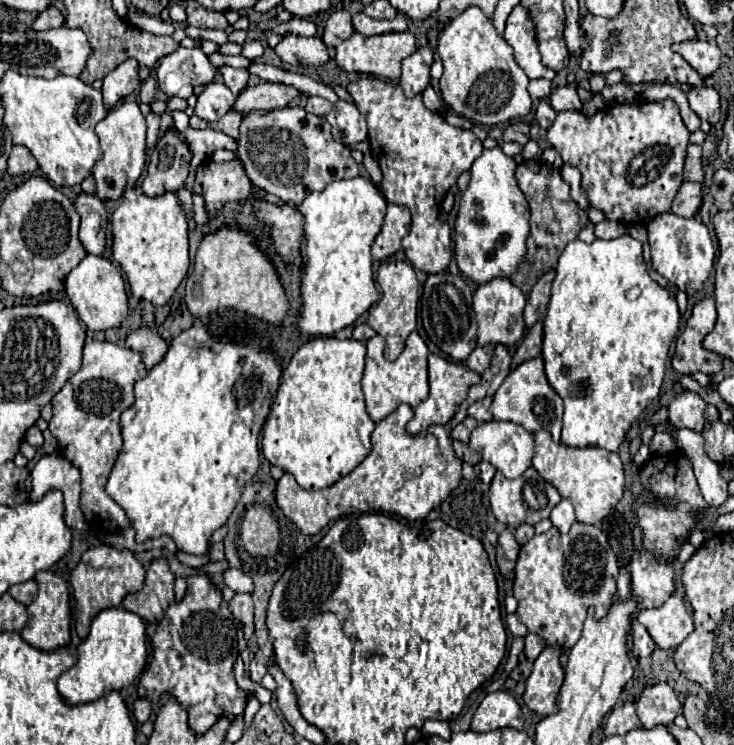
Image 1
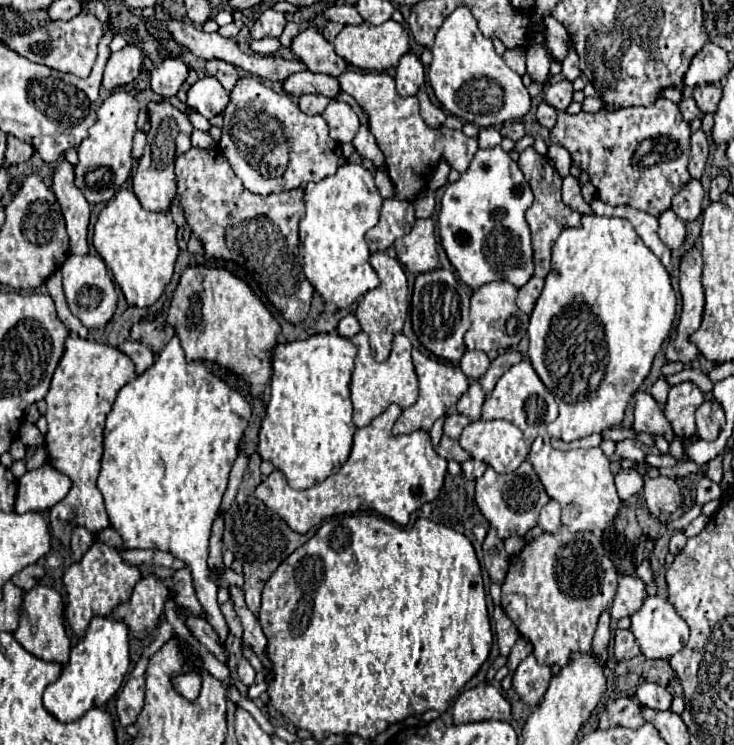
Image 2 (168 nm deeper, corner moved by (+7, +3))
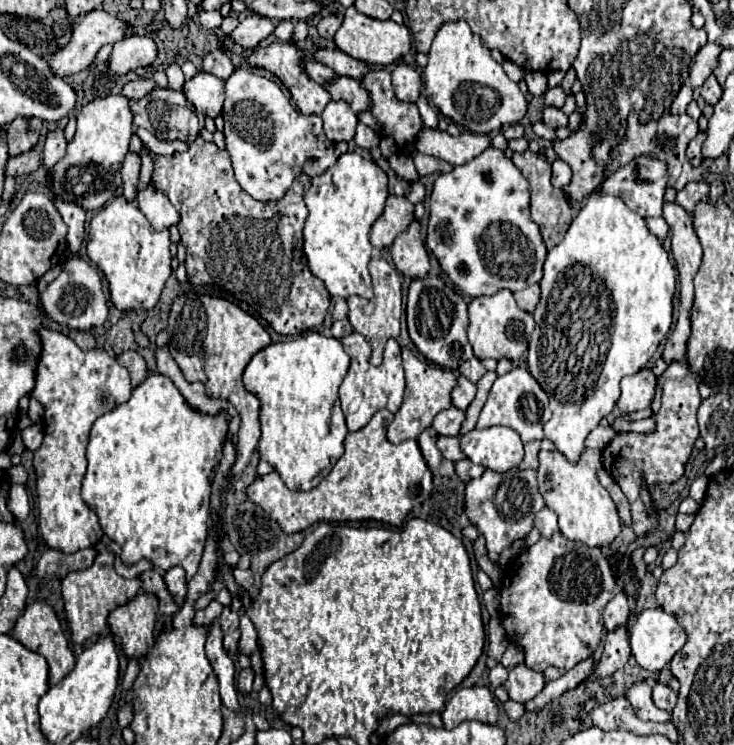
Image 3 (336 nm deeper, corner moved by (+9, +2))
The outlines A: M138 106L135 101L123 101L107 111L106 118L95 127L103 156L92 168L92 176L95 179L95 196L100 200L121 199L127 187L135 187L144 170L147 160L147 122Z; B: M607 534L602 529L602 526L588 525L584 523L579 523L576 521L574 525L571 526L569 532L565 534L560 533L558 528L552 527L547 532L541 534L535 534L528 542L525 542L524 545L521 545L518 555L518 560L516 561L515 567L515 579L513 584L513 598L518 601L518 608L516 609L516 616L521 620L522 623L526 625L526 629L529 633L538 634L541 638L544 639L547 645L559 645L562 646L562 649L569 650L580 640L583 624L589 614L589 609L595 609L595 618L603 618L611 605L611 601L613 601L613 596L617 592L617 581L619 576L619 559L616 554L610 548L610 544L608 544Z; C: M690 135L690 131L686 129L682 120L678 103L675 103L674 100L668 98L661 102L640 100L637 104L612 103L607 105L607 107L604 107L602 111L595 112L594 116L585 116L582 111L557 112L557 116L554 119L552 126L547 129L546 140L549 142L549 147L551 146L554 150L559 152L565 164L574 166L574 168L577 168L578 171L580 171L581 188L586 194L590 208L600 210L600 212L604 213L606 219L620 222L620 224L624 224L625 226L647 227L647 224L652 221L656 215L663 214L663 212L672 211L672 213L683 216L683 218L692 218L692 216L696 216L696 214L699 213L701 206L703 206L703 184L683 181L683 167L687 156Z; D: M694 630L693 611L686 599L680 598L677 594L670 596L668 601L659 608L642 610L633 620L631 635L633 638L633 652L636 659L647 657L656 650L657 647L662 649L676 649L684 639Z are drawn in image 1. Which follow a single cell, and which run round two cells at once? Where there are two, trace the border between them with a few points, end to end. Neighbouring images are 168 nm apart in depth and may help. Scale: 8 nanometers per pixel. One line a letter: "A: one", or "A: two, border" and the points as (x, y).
A: one
B: one
C: two, border (683, 181), (673, 197), (669, 207), (670, 210)
D: two, border (636, 617), (647, 632), (656, 647)

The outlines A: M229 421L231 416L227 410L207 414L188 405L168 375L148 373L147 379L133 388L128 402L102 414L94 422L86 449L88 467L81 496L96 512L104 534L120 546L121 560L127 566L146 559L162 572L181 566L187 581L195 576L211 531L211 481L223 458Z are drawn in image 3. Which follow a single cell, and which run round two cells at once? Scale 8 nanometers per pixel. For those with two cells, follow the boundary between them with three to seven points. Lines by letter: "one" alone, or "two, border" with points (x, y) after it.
A: one

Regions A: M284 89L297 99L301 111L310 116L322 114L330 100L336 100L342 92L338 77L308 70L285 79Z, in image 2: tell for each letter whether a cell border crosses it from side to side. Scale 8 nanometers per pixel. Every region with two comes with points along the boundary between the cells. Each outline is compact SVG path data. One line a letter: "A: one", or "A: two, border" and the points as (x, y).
A: two, border (296, 98), (304, 93), (319, 93), (330, 99)

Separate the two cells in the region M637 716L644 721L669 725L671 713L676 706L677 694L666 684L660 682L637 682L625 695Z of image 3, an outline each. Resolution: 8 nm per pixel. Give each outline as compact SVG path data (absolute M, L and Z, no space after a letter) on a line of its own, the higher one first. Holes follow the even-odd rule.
M655 680L652 684L652 699L657 708L672 713L676 706L677 694L668 685Z
M637 682L627 690L625 695L637 716L644 721L669 725L672 723L670 712L657 708L652 699L652 682Z

